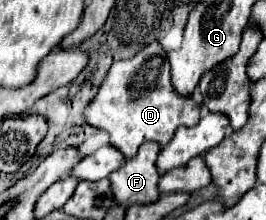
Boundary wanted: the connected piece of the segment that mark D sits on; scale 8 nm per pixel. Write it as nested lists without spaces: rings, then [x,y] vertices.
[[[151,42],[137,56],[115,62],[109,68],[95,98],[83,112],[83,118],[89,126],[105,130],[109,134],[109,144],[117,148],[125,160],[131,160],[143,142],[165,146],[179,126],[195,126],[199,122],[199,108],[193,104],[193,98],[179,100],[179,96],[175,96],[167,56],[157,42]]]

